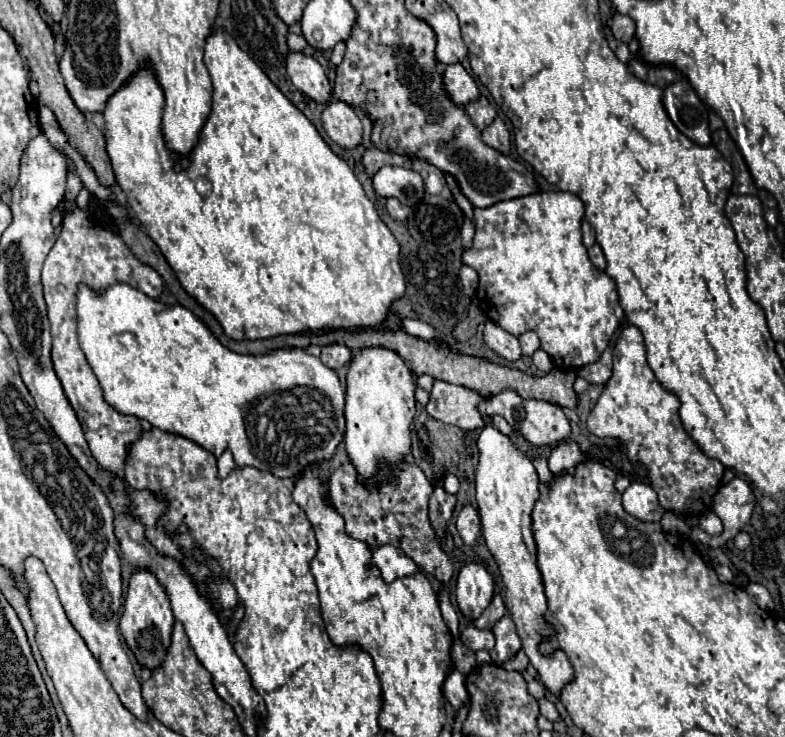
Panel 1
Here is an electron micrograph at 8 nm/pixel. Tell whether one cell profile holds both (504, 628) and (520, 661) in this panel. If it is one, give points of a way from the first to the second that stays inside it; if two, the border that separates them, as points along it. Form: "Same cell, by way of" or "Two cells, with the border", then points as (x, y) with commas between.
Two cells, with the border (498, 665), (504, 663), (506, 660), (512, 659), (521, 649)

